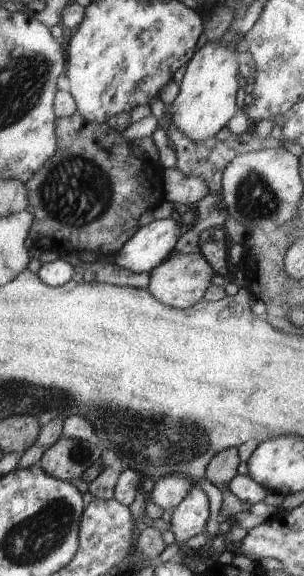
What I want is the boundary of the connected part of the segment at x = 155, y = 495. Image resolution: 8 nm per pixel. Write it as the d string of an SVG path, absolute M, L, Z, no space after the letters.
M179 474L164 475L154 479L154 485L149 493L146 493L146 501L155 503L161 509L175 507L185 497L185 493L193 486L193 481Z

